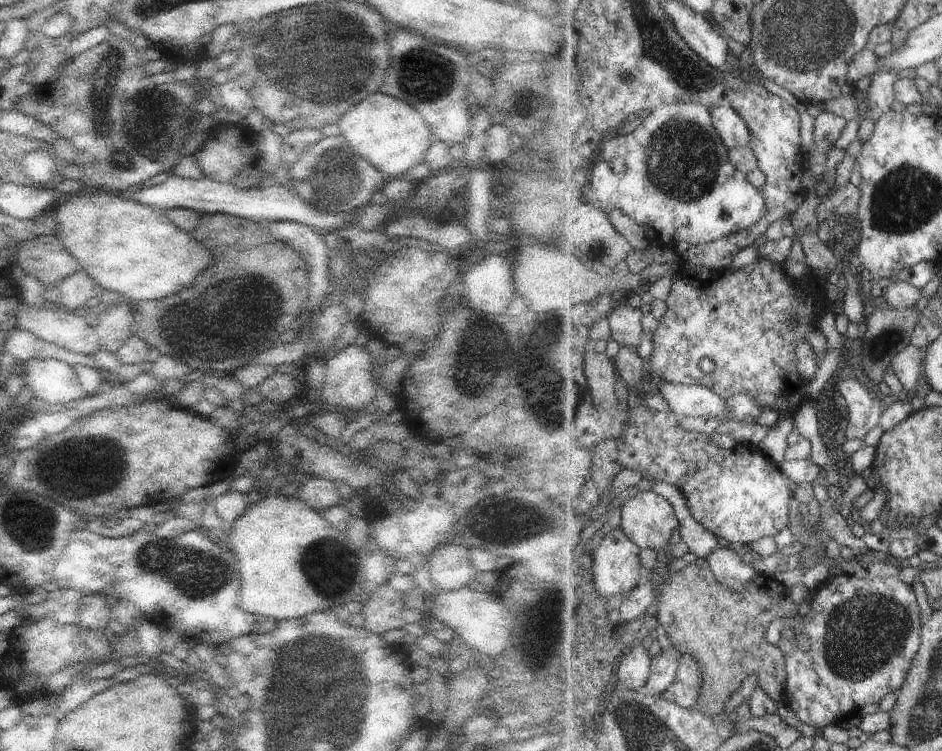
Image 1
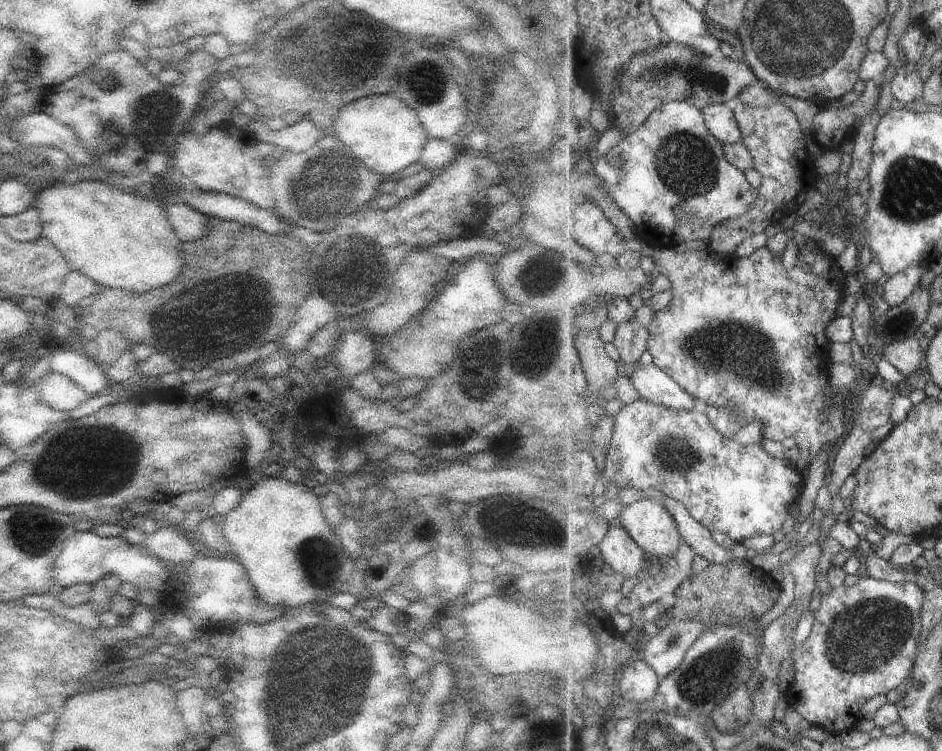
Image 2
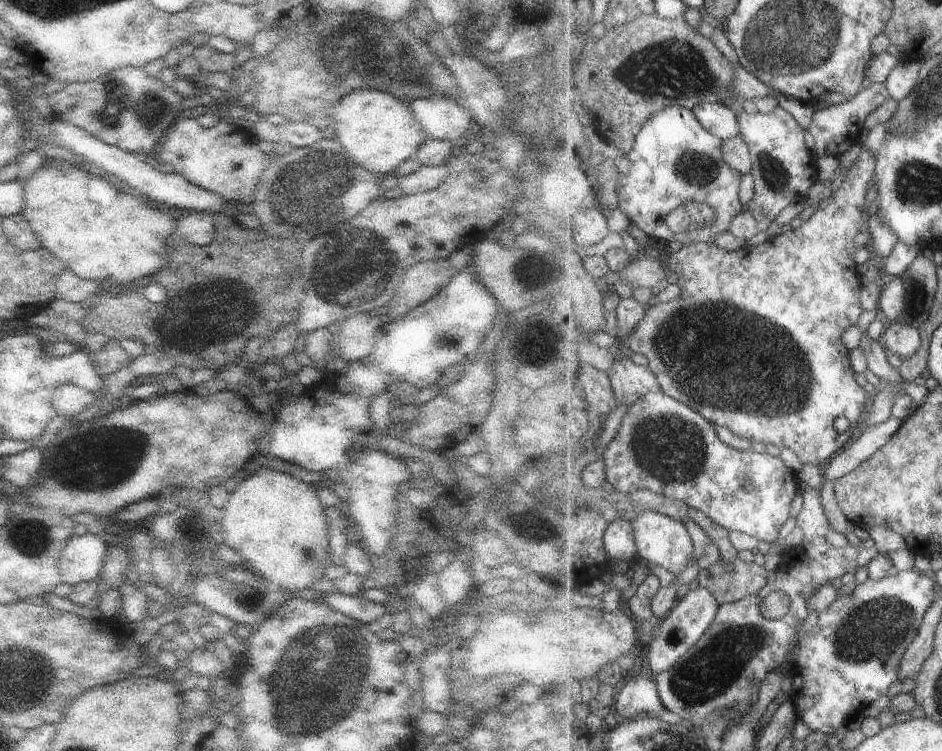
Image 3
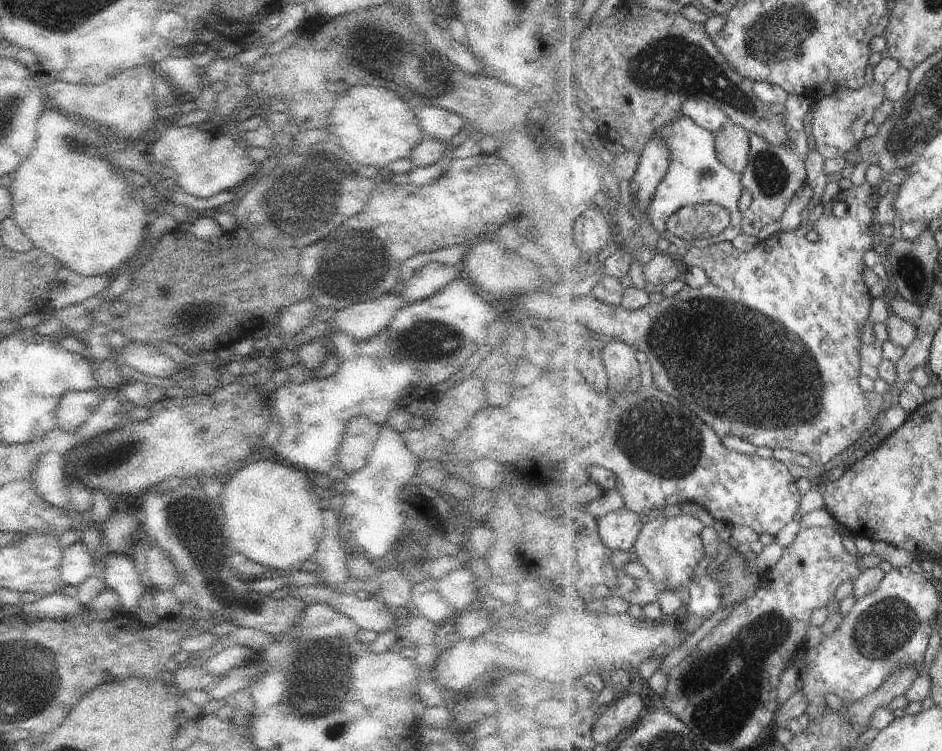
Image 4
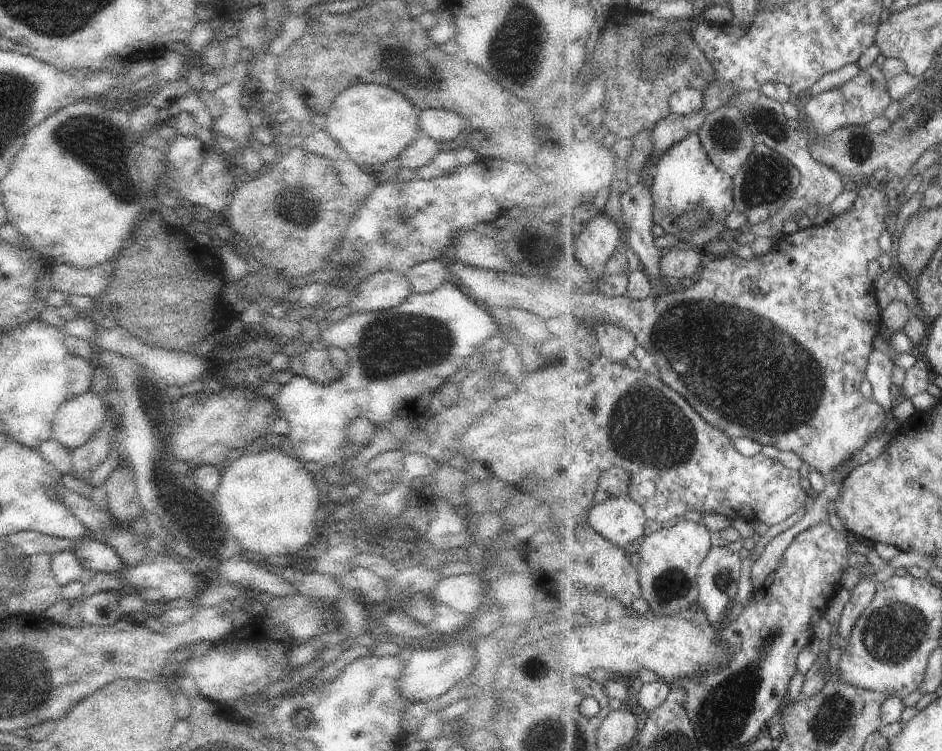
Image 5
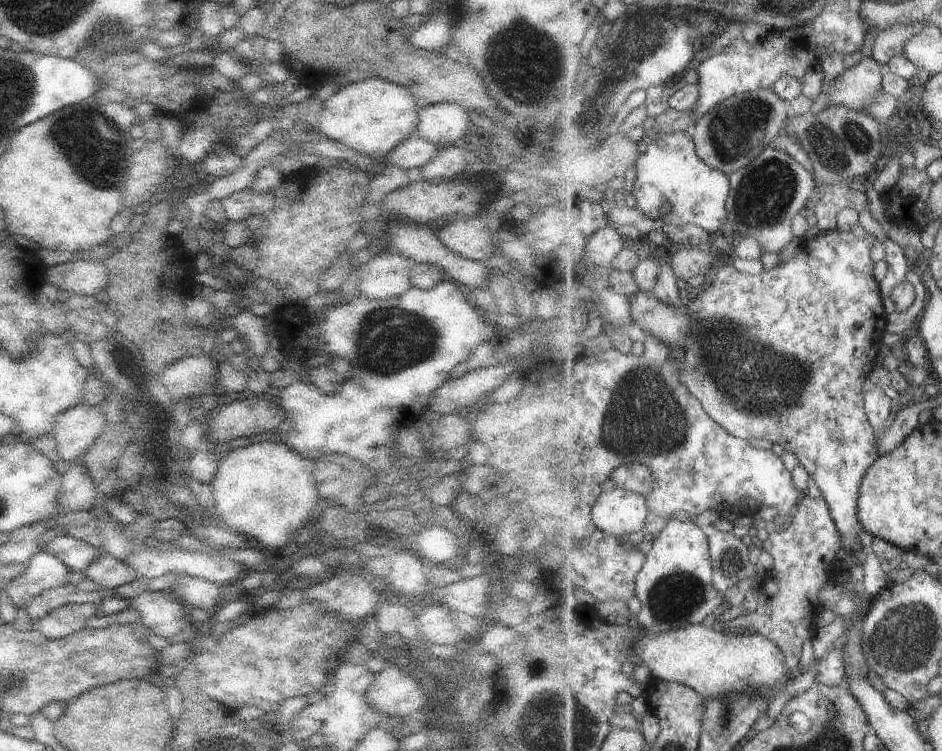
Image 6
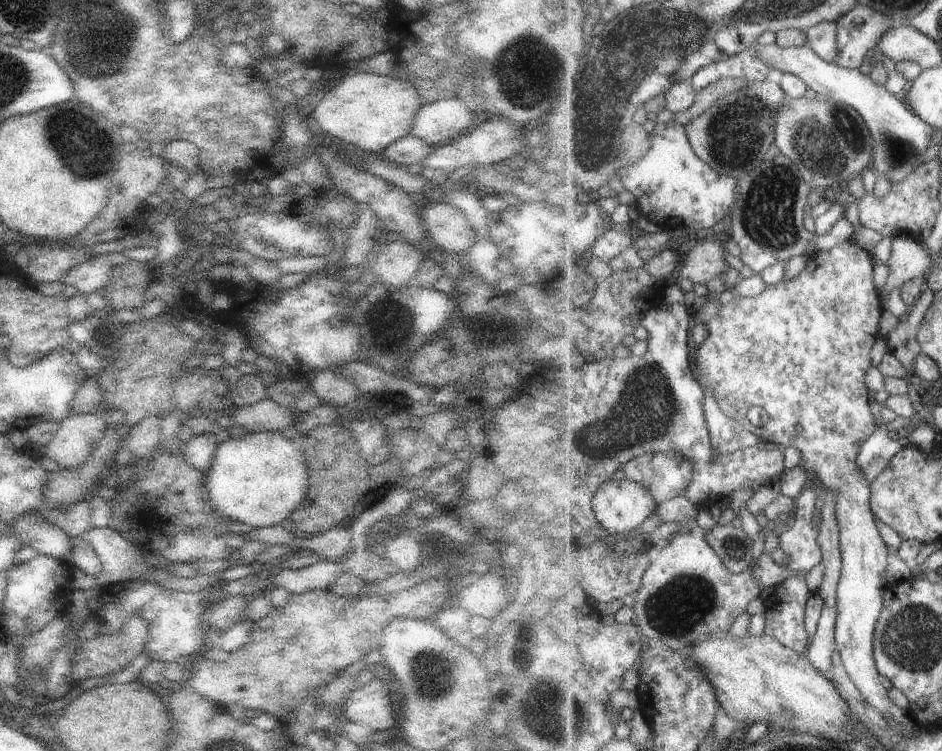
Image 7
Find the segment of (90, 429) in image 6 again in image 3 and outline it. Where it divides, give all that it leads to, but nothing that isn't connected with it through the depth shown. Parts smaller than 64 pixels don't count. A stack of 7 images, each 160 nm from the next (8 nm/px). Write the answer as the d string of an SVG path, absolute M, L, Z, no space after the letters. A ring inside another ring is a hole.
M57 384L50 393L50 406L55 415L67 419L77 416L95 402L98 394L88 392L73 384Z

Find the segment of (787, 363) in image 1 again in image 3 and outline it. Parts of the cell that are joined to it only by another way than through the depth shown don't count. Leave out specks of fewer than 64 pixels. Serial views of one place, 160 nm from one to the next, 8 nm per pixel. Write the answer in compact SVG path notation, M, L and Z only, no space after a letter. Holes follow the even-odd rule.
M863 148L858 155L858 159L851 165L844 179L843 184L828 199L822 201L807 222L801 224L800 227L793 229L787 233L781 233L780 236L771 237L770 240L759 244L758 246L742 246L734 252L727 252L723 248L718 248L715 243L697 242L685 245L678 252L668 254L664 266L666 270L673 272L677 276L677 283L681 285L682 294L673 300L673 302L659 303L656 306L649 307L641 326L637 326L637 330L633 332L633 336L629 336L625 345L628 353L639 353L649 358L648 368L655 372L661 384L661 391L684 404L689 404L694 410L704 415L710 422L715 425L725 426L729 430L733 430L737 436L751 440L752 442L760 442L767 445L776 445L779 448L788 448L797 456L800 463L820 467L825 464L833 454L837 454L851 438L855 438L857 434L861 434L859 428L859 420L863 416L867 402L871 394L867 394L867 388L859 386L859 382L855 380L855 372L849 360L849 350L841 340L841 334L849 328L849 326L857 325L857 320L861 314L866 312L859 302L859 294L861 294L862 283L860 274L857 272L857 264L853 260L855 250L855 236L864 231L868 222L867 207L867 190L871 186L871 178L874 176L876 166L876 158ZM839 417L845 417L850 422L849 428L844 432L837 432L833 428L833 422Z

